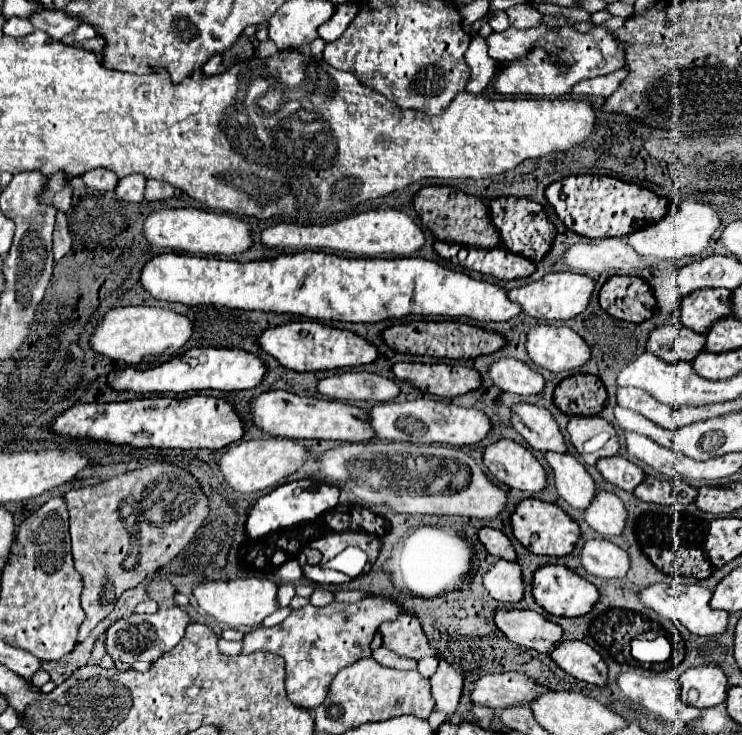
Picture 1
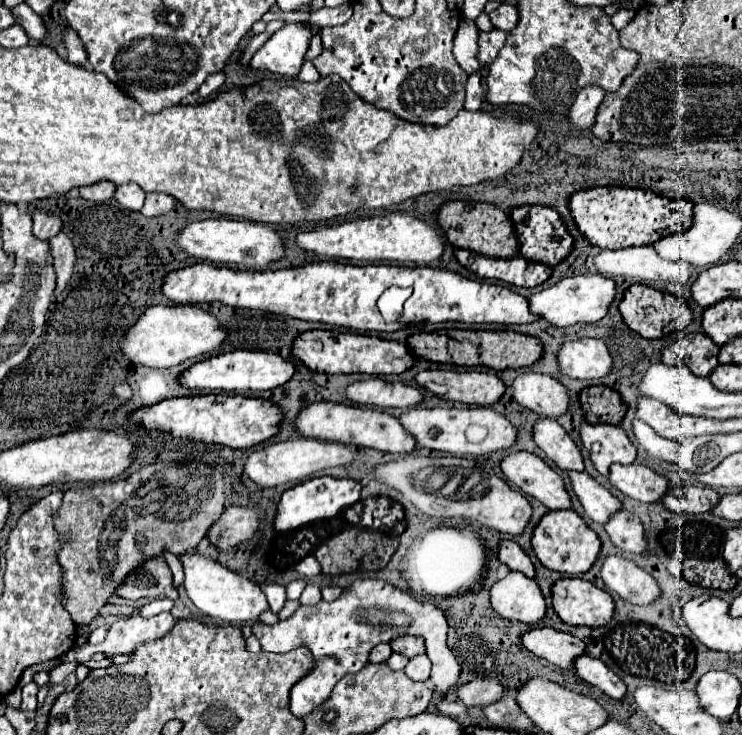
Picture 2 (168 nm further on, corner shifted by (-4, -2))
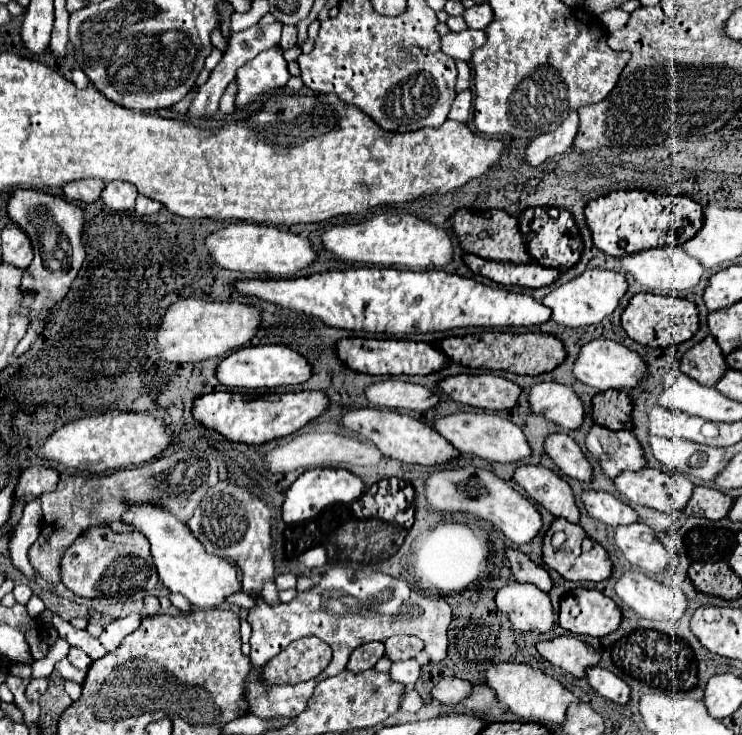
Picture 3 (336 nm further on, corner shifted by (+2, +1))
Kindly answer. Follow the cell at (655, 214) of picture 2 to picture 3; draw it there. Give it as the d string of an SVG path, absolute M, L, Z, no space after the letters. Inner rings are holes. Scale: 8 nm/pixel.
M625 189L625 191L613 191L605 197L587 203L585 221L591 231L595 247L607 255L621 257L651 247L685 243L701 229L703 213L699 203L683 195L661 195L651 191Z

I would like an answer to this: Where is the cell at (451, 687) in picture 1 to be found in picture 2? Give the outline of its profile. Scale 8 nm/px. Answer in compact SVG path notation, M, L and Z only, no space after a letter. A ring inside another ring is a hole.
M357 578L337 600L333 600L333 602L321 600L315 606L299 606L287 620L279 620L277 624L269 626L269 624L263 624L263 622L255 622L253 624L253 634L261 642L261 648L265 652L277 652L279 654L279 652L295 650L299 646L307 646L313 652L313 656L317 658L317 666L299 684L295 684L293 690L291 690L291 712L297 718L307 716L315 706L325 702L325 698L329 698L333 686L345 674L359 672L367 664L367 656L369 656L373 646L381 644L381 642L391 642L391 640L399 638L399 636L413 634L413 636L425 638L427 656L429 656L429 660L433 664L431 680L433 680L433 686L435 686L437 692L445 694L451 686L455 686L457 678L459 678L459 672L461 672L461 666L459 666L457 658L447 648L447 620L445 620L443 612L435 604L415 600L409 594L401 592L399 588L395 588L393 584L389 584L385 580L379 580L379 578L363 578L363 580Z

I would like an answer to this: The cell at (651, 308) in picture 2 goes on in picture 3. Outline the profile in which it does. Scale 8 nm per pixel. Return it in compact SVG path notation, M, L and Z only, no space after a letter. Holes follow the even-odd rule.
M637 293L629 299L629 305L621 315L621 325L627 331L627 335L641 345L671 347L693 337L693 333L699 327L699 311L695 303L687 299L671 295L655 295L655 293Z

